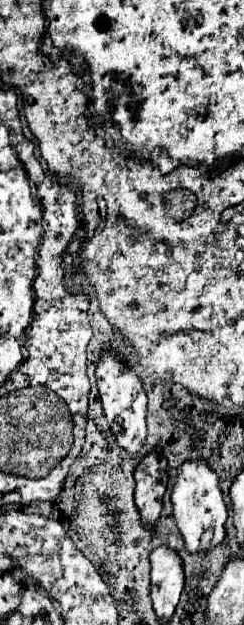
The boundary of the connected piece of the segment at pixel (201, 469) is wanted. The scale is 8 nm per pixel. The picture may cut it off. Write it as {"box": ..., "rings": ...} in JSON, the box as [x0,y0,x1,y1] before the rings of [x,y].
{"box":[172,460,228,554],"rings":[[[188,460],[178,466],[178,476],[172,488],[172,504],[174,518],[184,536],[188,552],[192,554],[208,552],[210,548],[224,540],[226,536],[224,522],[228,518],[228,512],[218,486],[218,474],[204,460]]]}

